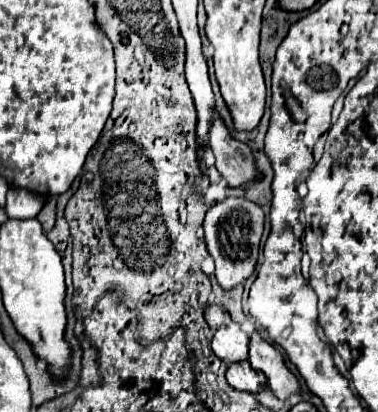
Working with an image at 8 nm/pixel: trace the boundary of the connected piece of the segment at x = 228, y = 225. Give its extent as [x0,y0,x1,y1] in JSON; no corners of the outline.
[204,197,264,291]

